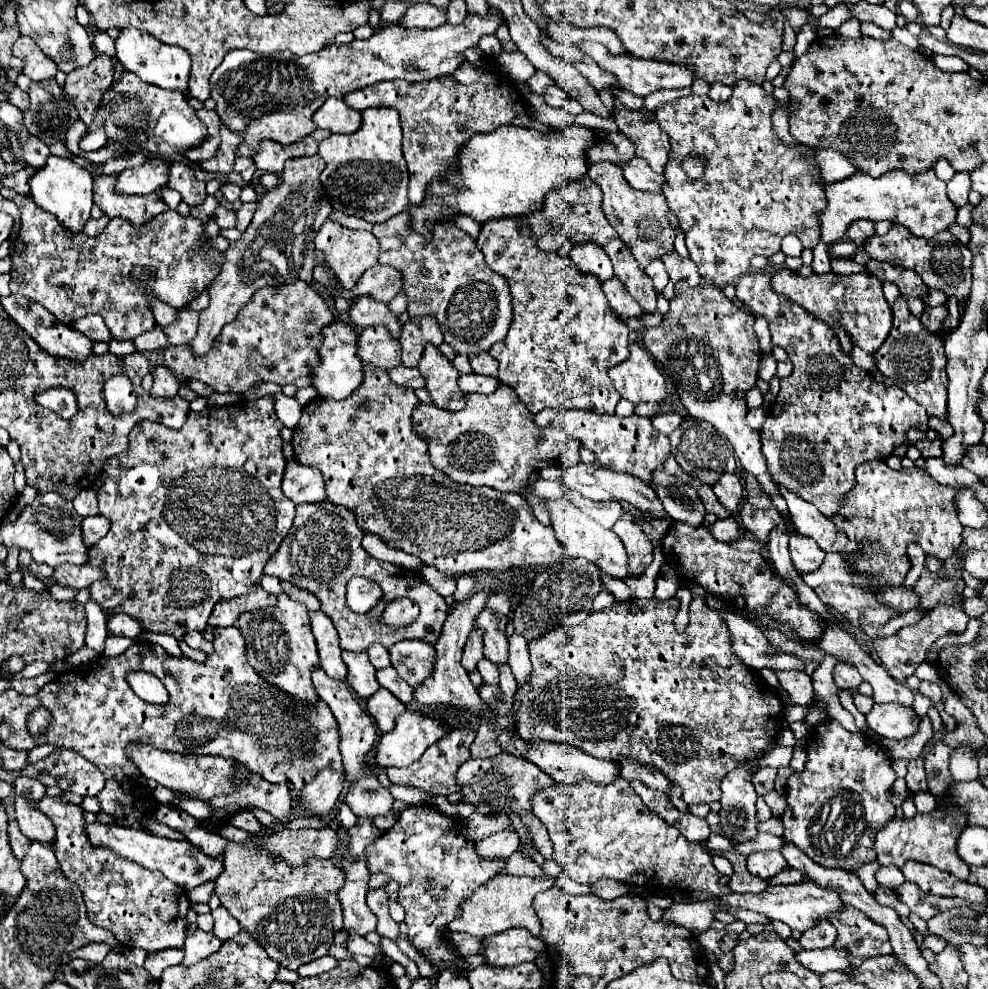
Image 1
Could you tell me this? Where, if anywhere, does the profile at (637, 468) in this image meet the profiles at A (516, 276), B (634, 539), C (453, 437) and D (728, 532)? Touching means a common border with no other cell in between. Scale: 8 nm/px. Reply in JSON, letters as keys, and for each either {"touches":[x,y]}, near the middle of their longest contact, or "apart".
{"A":{"touches":[583,408]},"B":"apart","C":{"touches":[558,426]},"D":{"touches":[725,517]}}

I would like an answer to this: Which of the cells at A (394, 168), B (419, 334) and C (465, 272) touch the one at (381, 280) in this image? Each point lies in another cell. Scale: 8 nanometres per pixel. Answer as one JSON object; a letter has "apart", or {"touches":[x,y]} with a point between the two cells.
{"A":"apart","B":"apart","C":{"touches":[397,269]}}

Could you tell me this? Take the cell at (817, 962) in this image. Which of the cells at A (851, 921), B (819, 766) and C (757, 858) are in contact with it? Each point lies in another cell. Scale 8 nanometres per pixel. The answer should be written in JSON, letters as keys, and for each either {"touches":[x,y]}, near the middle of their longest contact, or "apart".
{"A":{"touches":[842,948]},"B":"apart","C":"apart"}

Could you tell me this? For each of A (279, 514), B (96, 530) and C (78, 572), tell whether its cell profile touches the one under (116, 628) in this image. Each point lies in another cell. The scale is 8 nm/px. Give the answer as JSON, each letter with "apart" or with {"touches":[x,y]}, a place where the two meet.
{"A":{"touches":[133,617]},"B":"apart","C":"apart"}

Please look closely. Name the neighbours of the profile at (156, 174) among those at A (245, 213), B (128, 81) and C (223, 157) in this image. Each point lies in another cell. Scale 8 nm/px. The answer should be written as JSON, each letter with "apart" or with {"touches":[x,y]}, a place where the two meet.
{"A":"apart","B":{"touches":[158,156]},"C":"apart"}

